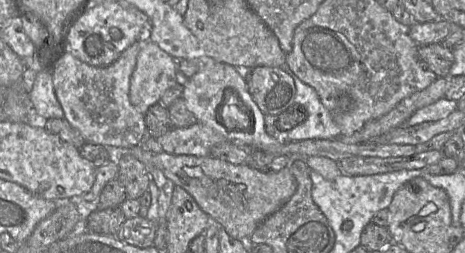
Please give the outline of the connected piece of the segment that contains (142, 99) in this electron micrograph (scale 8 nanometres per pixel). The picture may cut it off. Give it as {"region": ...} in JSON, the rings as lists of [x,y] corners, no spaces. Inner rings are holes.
{"region":[[[142,37],[136,66],[130,78],[129,95],[132,105],[145,115],[147,110],[160,102],[163,94],[177,83],[176,73],[177,60],[149,39]]]}

